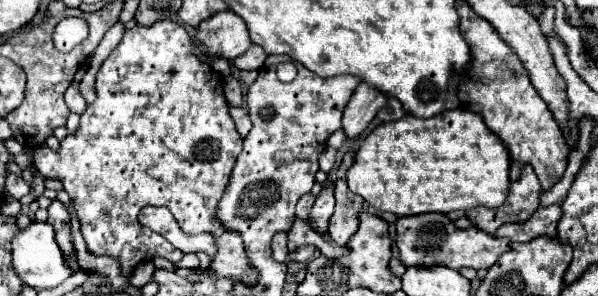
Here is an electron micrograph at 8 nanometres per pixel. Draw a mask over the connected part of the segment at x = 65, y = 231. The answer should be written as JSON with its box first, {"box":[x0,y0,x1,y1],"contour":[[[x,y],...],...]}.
{"box":[48,201,74,257],"contour":[[[52,201],[52,205],[48,207],[48,223],[54,227],[56,241],[60,249],[64,249],[64,255],[68,257],[74,249],[72,249],[72,237],[70,237],[70,215],[64,203]]]}

